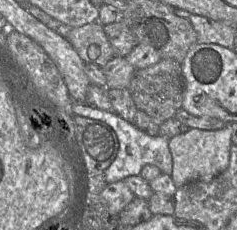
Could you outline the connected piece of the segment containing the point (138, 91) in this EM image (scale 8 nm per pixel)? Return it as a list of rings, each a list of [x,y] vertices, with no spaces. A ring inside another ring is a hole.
[[[161,59],[158,63],[136,69],[128,86],[128,90],[138,110],[144,111],[156,122],[162,123],[182,108],[184,82],[182,64],[174,59]]]

